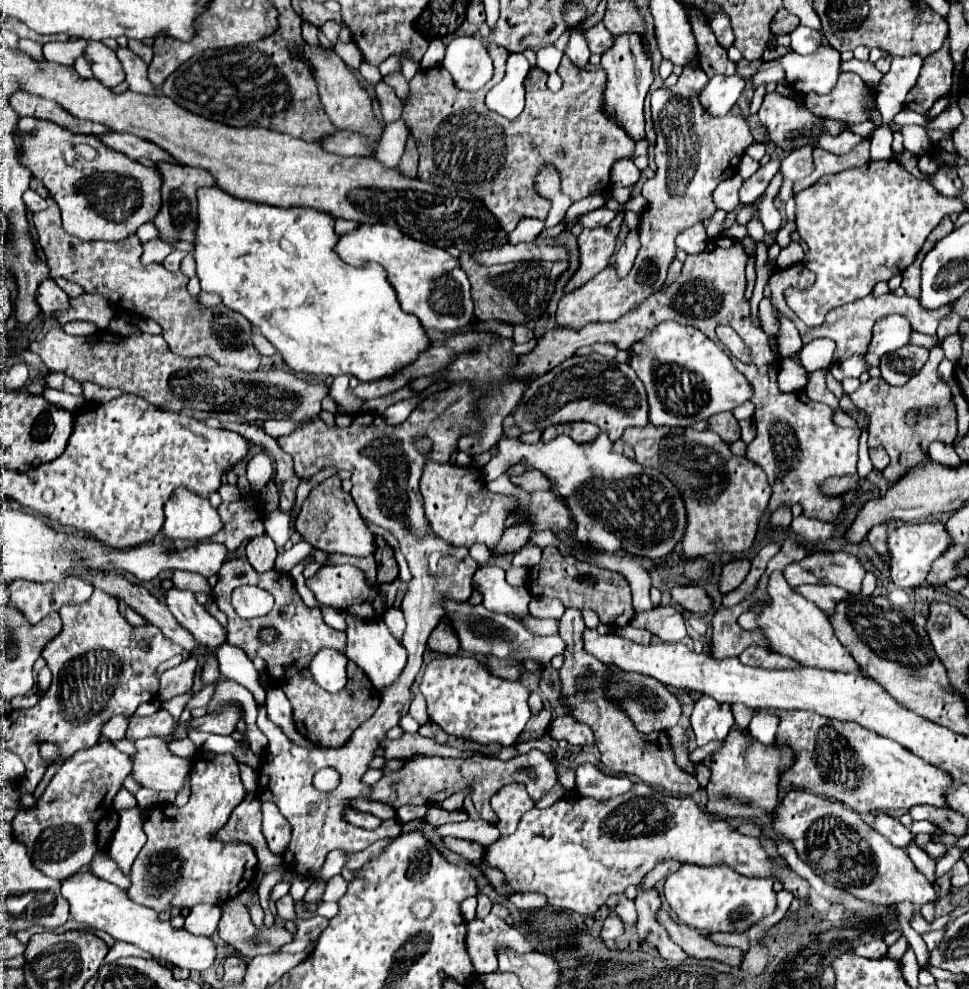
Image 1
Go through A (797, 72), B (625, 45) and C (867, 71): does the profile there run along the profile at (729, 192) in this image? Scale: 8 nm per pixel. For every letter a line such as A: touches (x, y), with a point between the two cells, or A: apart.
A: apart
B: apart
C: apart

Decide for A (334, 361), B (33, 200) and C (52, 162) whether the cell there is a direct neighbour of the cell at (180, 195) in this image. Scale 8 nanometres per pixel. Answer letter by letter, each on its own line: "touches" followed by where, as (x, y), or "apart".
A: touches (197, 210)
B: apart
C: touches (160, 191)

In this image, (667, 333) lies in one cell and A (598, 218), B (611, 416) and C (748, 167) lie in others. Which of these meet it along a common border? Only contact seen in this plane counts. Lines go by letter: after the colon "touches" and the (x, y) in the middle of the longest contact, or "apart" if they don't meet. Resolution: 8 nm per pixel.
A: apart
B: touches (644, 389)
C: apart

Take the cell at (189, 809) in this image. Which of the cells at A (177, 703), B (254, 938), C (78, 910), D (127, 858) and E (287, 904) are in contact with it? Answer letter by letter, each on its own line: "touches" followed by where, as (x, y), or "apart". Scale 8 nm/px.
A: apart
B: touches (226, 900)
C: touches (141, 904)
D: touches (143, 845)
E: apart

